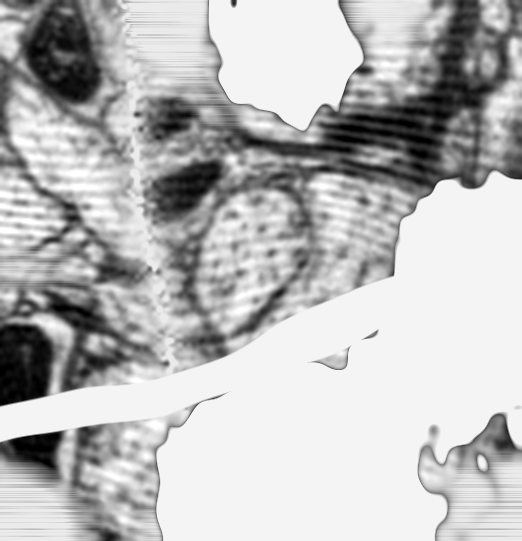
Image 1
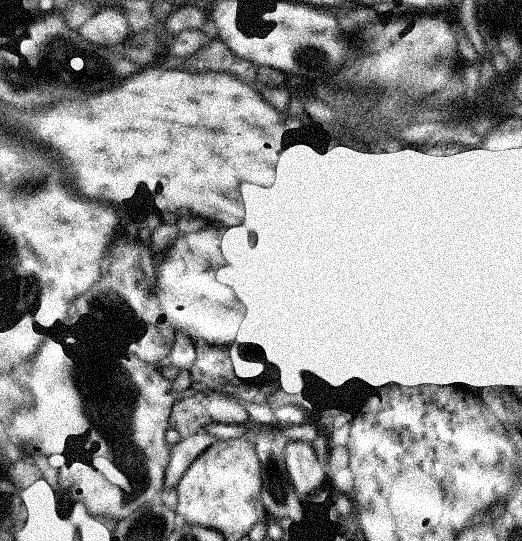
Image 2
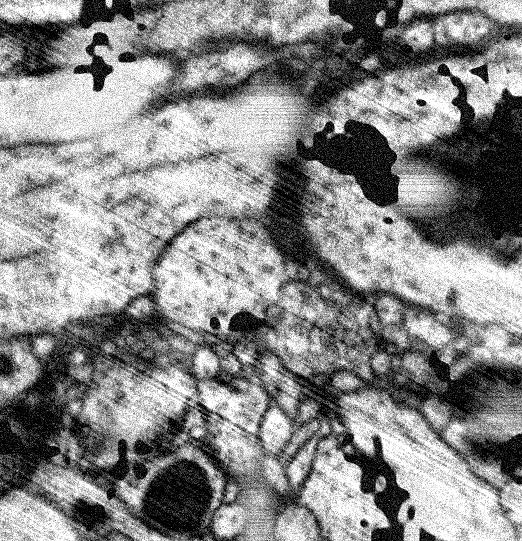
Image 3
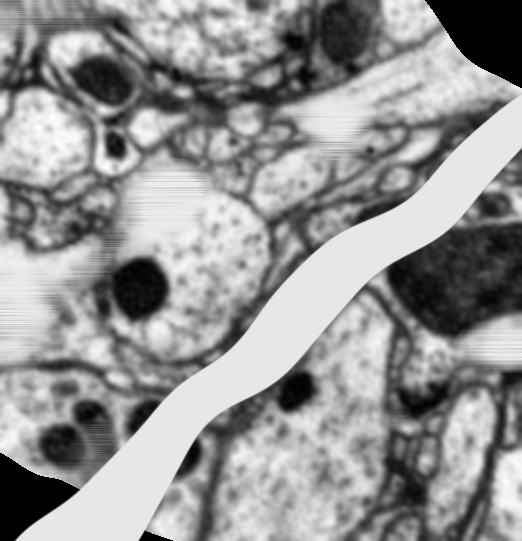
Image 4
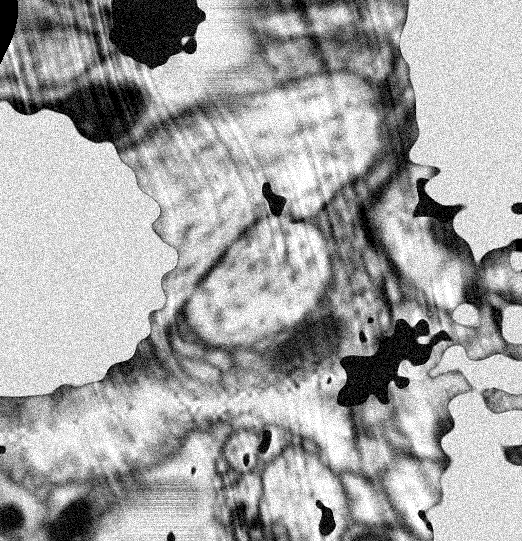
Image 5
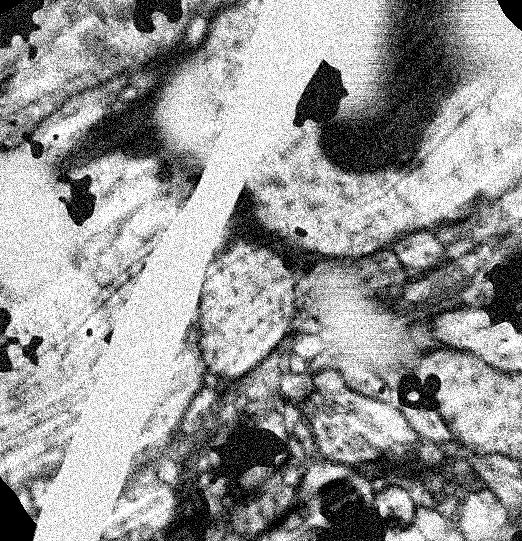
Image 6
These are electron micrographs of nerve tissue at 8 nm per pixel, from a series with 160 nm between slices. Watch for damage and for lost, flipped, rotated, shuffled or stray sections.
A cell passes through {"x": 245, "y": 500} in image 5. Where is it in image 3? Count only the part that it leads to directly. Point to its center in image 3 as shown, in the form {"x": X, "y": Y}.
{"x": 230, "y": 520}

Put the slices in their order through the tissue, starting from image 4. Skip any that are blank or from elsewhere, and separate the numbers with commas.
4, 2, 5, 1, 3, 6

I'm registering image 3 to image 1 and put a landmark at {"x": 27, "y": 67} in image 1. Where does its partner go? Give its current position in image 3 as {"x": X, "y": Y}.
{"x": 473, "y": 490}

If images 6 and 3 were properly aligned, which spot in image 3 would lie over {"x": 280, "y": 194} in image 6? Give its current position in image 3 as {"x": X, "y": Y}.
{"x": 300, "y": 191}

